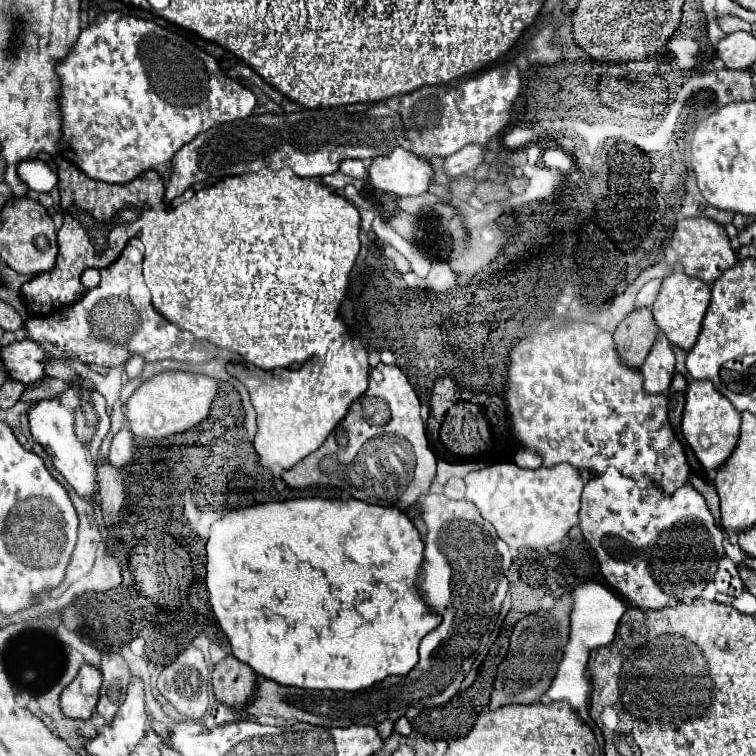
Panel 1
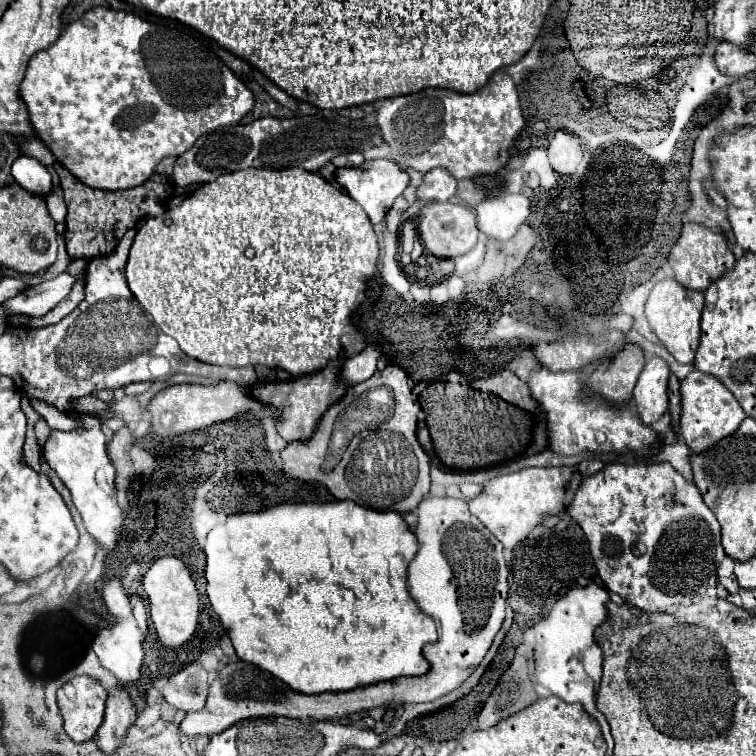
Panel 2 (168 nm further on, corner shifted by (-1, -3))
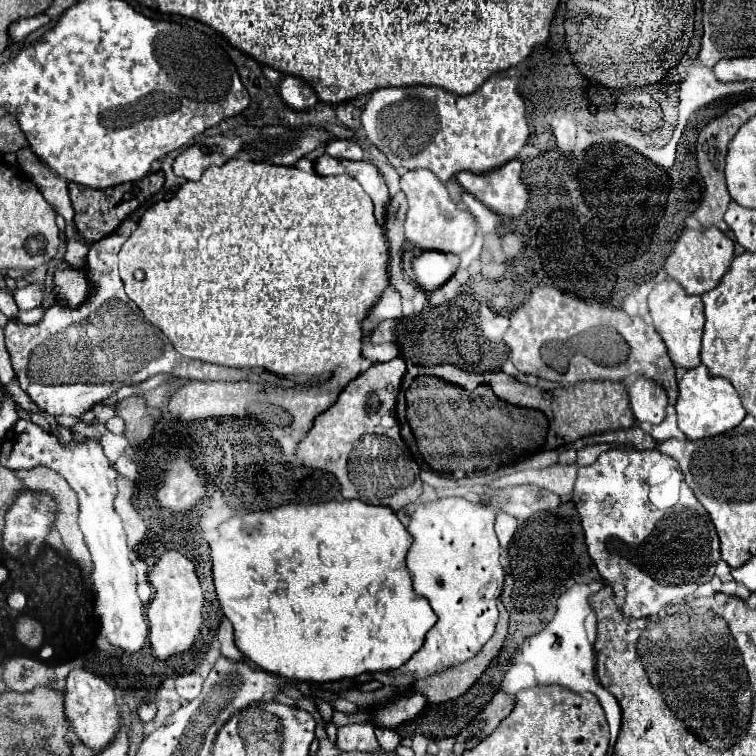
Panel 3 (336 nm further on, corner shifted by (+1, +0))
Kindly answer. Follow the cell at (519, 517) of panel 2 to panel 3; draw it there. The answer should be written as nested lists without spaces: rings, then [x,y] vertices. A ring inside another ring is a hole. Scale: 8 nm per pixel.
[[[499,514],[497,516],[497,522],[495,522],[495,532],[497,532],[497,538],[499,538],[499,544],[501,546],[507,546],[511,536],[515,534],[515,528],[517,528],[517,520],[509,514]]]

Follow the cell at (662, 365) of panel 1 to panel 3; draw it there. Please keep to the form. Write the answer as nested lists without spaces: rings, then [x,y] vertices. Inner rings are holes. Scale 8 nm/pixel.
[[[637,378],[627,386],[629,406],[637,422],[661,424],[667,408],[667,394],[649,378]]]

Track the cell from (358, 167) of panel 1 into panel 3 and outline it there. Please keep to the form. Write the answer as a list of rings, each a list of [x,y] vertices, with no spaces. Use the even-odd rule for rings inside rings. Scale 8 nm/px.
[[[331,140],[325,146],[325,152],[333,158],[345,158],[345,160],[363,160],[363,150],[353,140]]]

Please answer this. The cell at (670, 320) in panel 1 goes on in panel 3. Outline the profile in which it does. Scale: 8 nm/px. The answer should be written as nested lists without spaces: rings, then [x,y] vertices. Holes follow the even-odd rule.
[[[665,280],[653,292],[649,294],[649,312],[653,318],[653,326],[661,334],[669,356],[675,366],[681,366],[685,370],[691,370],[701,364],[699,350],[701,350],[701,334],[705,326],[705,314],[703,314],[703,302],[701,296],[687,294],[675,280]]]

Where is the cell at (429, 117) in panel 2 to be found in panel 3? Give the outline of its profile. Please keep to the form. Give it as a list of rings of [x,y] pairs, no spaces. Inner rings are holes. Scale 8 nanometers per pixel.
[[[491,76],[479,90],[467,96],[457,96],[443,88],[429,88],[429,86],[379,88],[371,92],[363,108],[361,126],[365,130],[367,140],[387,156],[393,168],[407,168],[407,170],[425,168],[431,170],[441,182],[453,178],[461,170],[471,170],[473,174],[493,172],[495,168],[501,168],[509,160],[517,158],[529,138],[529,126],[525,120],[525,102],[517,94],[515,82],[507,76]]]

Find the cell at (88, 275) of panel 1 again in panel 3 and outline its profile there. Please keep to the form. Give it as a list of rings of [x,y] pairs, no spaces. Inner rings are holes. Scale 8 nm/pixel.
[[[27,284],[25,288],[15,290],[15,296],[19,296],[19,310],[33,310],[37,302],[43,302],[43,290],[45,286]]]

